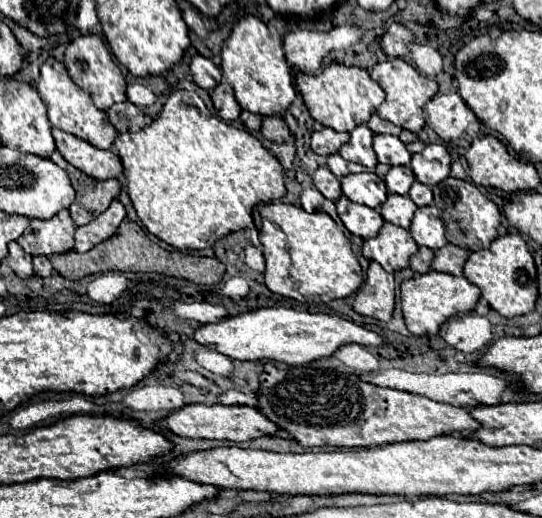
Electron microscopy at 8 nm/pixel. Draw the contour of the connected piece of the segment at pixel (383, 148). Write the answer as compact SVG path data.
M374 135L374 151L380 163L386 165L410 165L412 155L406 151L406 145L394 135Z

